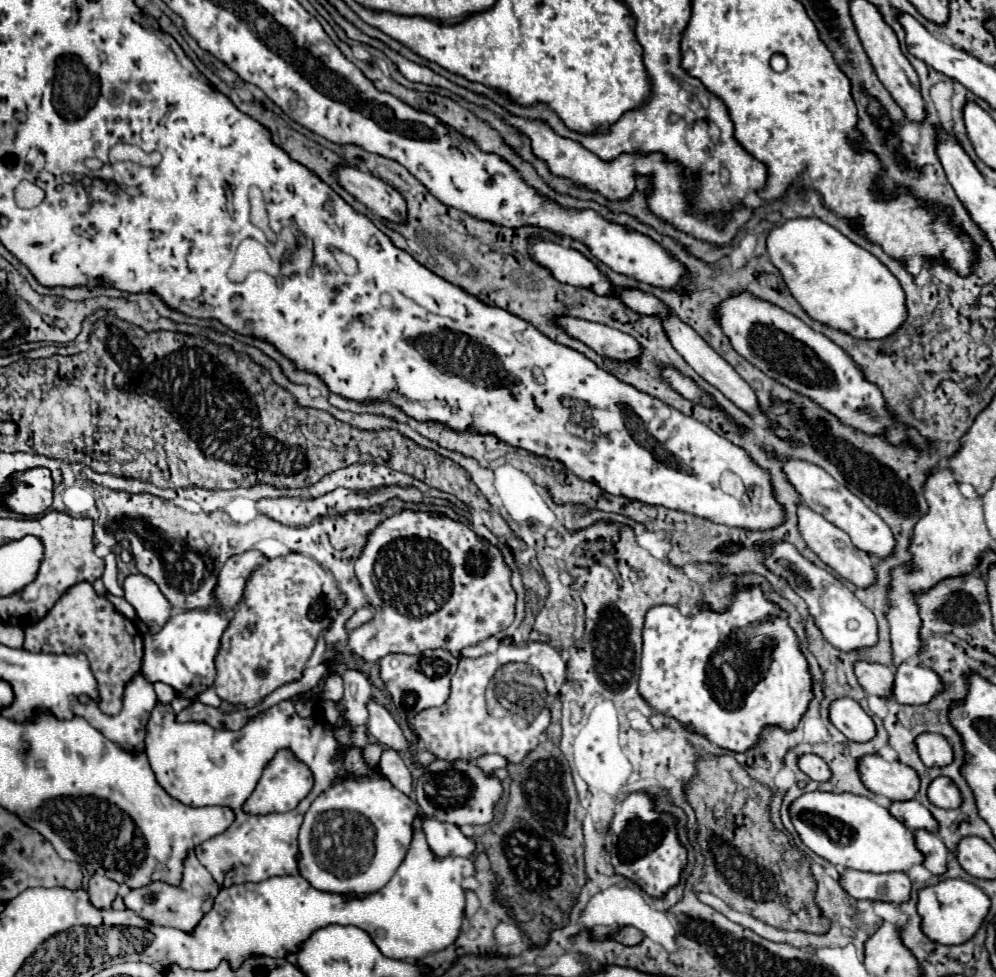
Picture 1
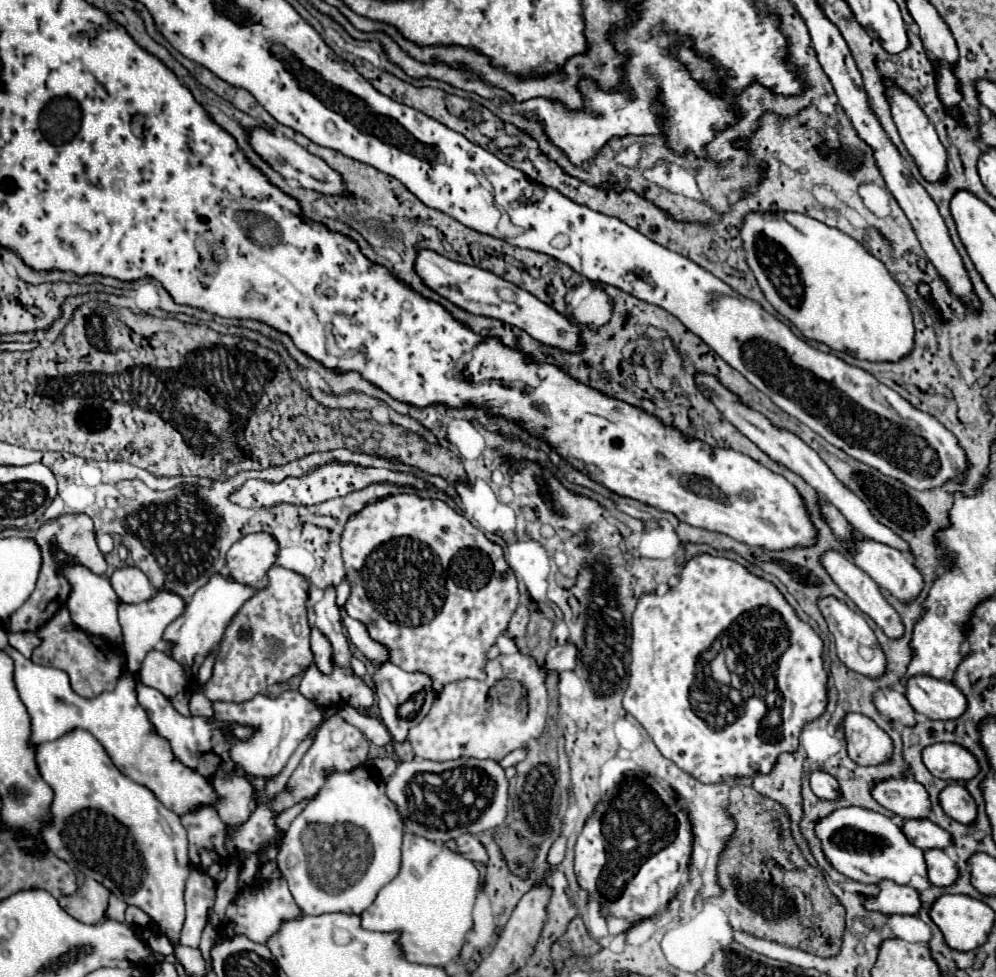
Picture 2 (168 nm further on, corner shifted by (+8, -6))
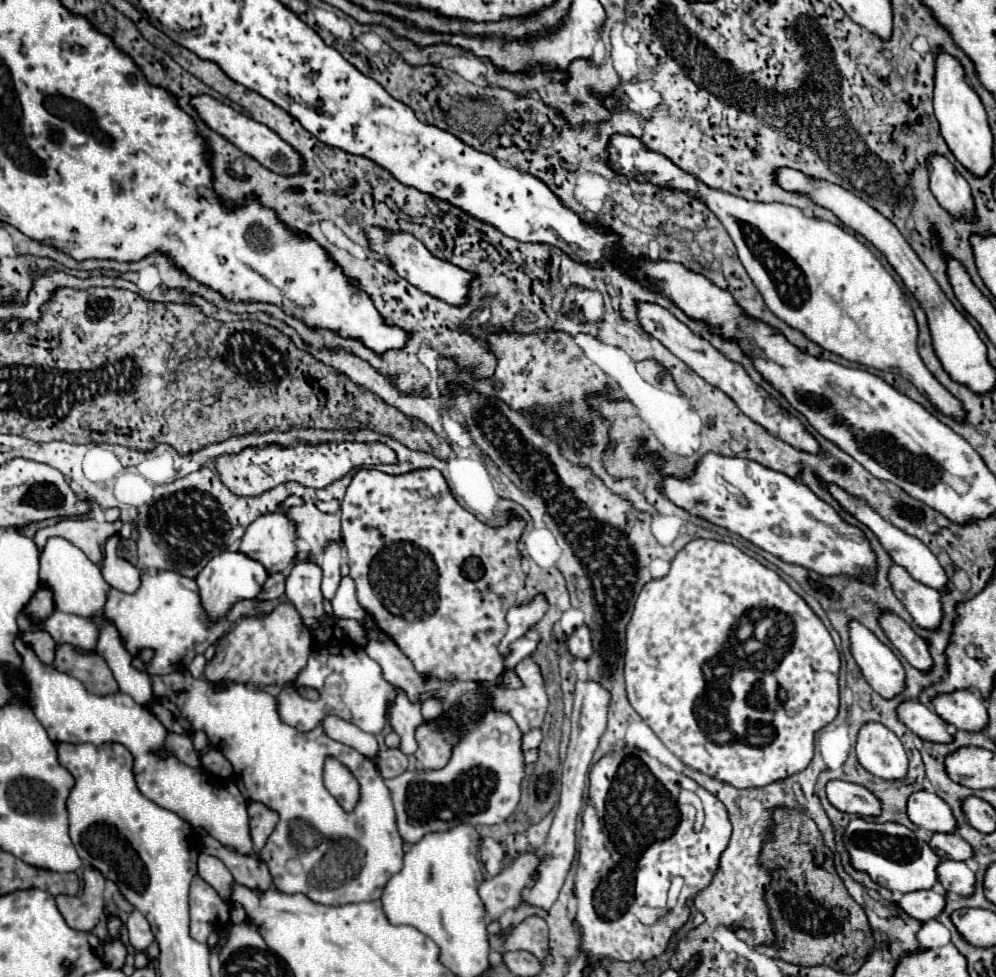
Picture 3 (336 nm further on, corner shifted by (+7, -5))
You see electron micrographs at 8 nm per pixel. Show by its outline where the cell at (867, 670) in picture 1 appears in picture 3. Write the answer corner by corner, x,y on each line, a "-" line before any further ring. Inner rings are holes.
903,701
897,707
897,717
903,725
907,725
917,737
935,741
935,743
949,743
953,737
947,731
947,723
937,717
927,705
919,701

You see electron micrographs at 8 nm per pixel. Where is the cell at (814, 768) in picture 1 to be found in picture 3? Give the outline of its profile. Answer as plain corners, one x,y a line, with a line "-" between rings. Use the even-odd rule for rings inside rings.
833,779
827,783
825,791
829,803
839,811
853,815
867,815
867,817
877,817
877,813
881,813
879,801
873,797
873,793
869,793
861,785

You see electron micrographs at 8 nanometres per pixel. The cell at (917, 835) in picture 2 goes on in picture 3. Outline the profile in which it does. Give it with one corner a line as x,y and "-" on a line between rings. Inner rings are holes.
933,833
929,845
941,859
965,861
973,855
973,851
969,849
969,843
961,841
961,837
957,837
957,833

